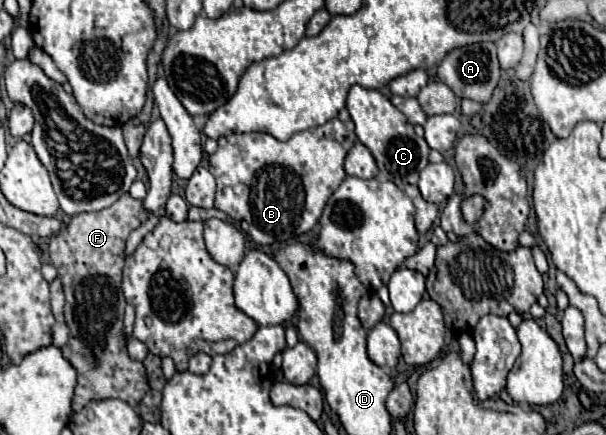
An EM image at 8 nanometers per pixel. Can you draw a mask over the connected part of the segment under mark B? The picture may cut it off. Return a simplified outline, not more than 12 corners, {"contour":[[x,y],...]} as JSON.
{"contour":[[351,120],[220,137],[214,207],[258,245],[308,233]]}

